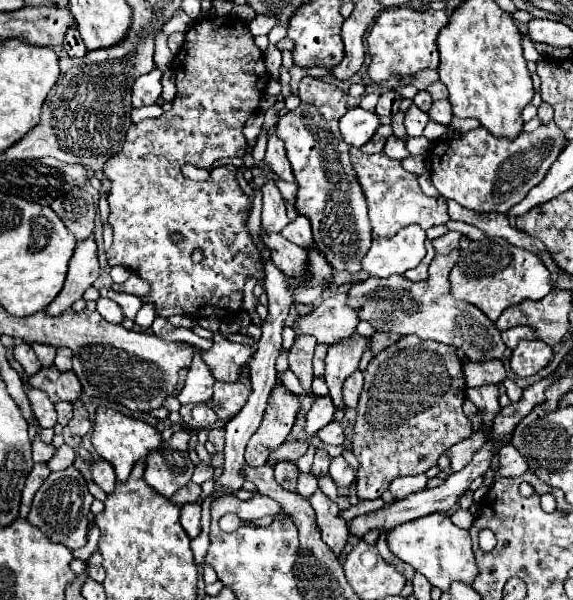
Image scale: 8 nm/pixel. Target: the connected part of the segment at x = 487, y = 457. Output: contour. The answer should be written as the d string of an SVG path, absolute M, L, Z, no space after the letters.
M490 438L488 442L484 442L484 444L480 446L480 450L476 452L476 456L470 460L470 464L468 464L466 468L462 468L460 472L450 474L438 488L414 492L414 494L410 494L408 498L404 498L404 500L396 500L396 502L390 504L388 508L382 508L382 510L376 510L376 512L370 512L370 514L364 514L364 516L354 518L354 520L348 524L350 534L356 536L356 538L362 538L370 528L384 528L384 530L390 530L390 528L394 528L394 526L398 526L398 524L402 524L402 522L416 520L416 518L428 516L428 514L432 514L432 512L448 512L452 506L458 504L458 498L470 488L470 484L472 484L476 478L480 478L480 476L484 476L484 474L488 472L490 460L492 460L492 456L496 454L496 452L492 452L492 448L498 450L500 446L502 446L502 444L496 444L496 440Z

